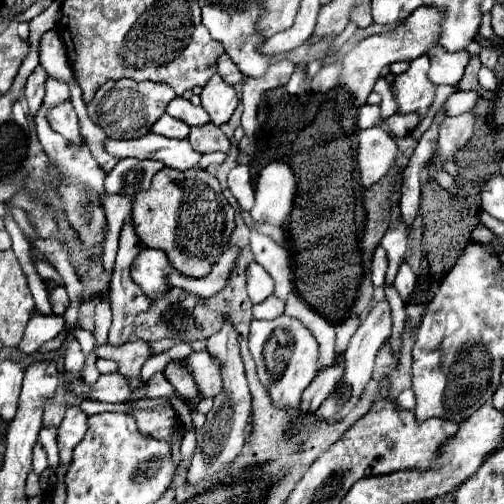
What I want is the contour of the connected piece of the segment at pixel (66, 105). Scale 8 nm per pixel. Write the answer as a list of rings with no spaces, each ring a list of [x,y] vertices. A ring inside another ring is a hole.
[[[70,100],[62,102],[62,106],[56,106],[56,110],[52,110],[52,114],[48,114],[48,120],[52,122],[52,130],[62,134],[66,140],[84,142],[84,136],[80,132],[80,124],[78,124],[78,116],[76,116]]]

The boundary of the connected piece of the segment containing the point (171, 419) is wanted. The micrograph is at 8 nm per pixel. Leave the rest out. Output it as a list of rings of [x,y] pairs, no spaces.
[[[156,408],[156,410],[146,410],[146,412],[130,412],[142,434],[148,436],[156,436],[162,440],[170,442],[170,434],[172,434],[172,426],[178,422],[178,416],[172,408]]]

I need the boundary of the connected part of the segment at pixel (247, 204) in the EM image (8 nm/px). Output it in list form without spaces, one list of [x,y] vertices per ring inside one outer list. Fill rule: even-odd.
[[[236,166],[230,174],[228,174],[228,188],[234,194],[234,198],[238,200],[238,204],[244,210],[250,210],[254,204],[254,188],[250,182],[250,170],[248,166]]]

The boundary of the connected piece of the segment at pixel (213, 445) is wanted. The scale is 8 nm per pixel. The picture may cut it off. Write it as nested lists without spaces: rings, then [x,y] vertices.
[[[224,318],[222,330],[208,338],[206,350],[216,362],[220,362],[222,390],[220,390],[220,394],[214,396],[214,406],[206,414],[206,422],[196,434],[198,446],[196,446],[196,452],[194,452],[190,470],[188,470],[188,482],[190,484],[200,484],[200,482],[212,478],[224,464],[232,462],[240,454],[240,448],[244,444],[244,428],[246,428],[248,416],[250,416],[250,394],[248,394],[248,386],[246,386],[238,336],[236,336],[230,320]]]

